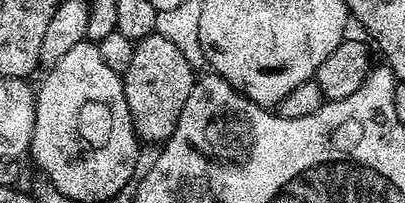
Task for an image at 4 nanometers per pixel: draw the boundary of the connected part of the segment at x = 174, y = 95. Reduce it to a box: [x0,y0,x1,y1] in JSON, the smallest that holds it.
[121,34,197,145]

